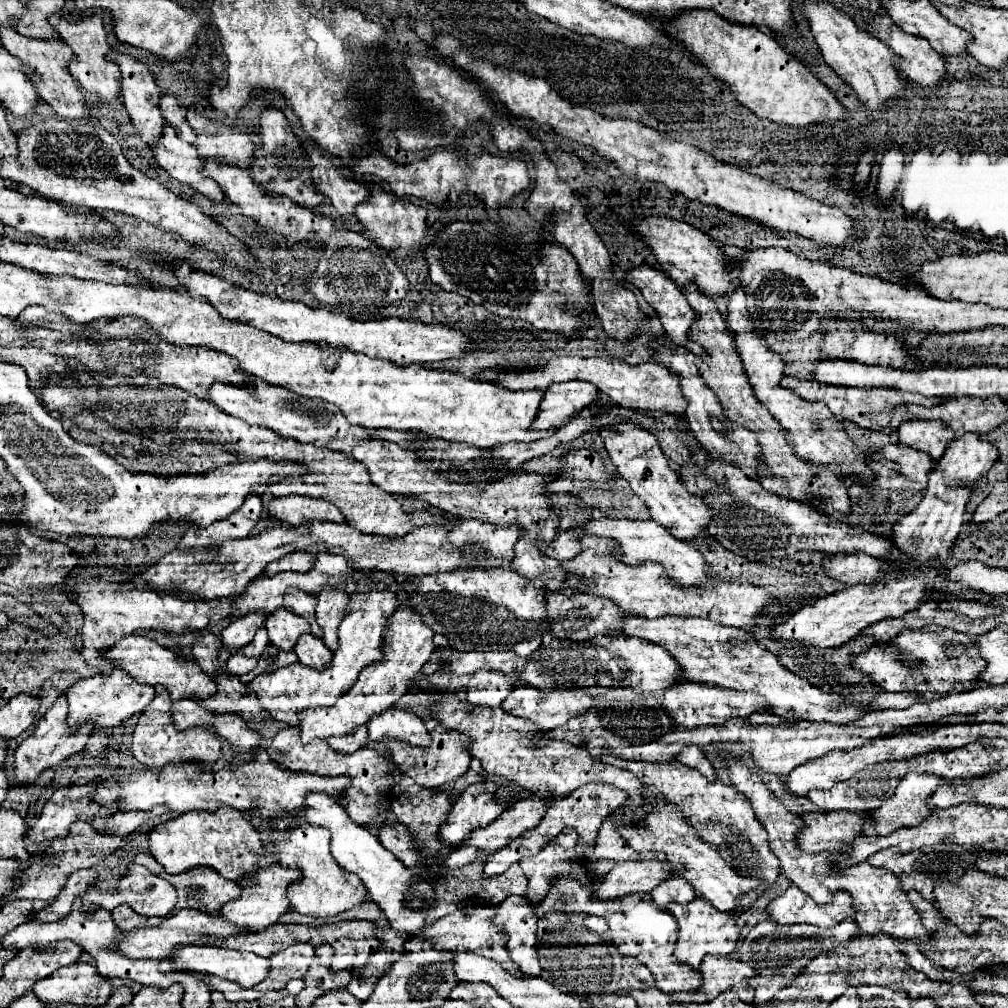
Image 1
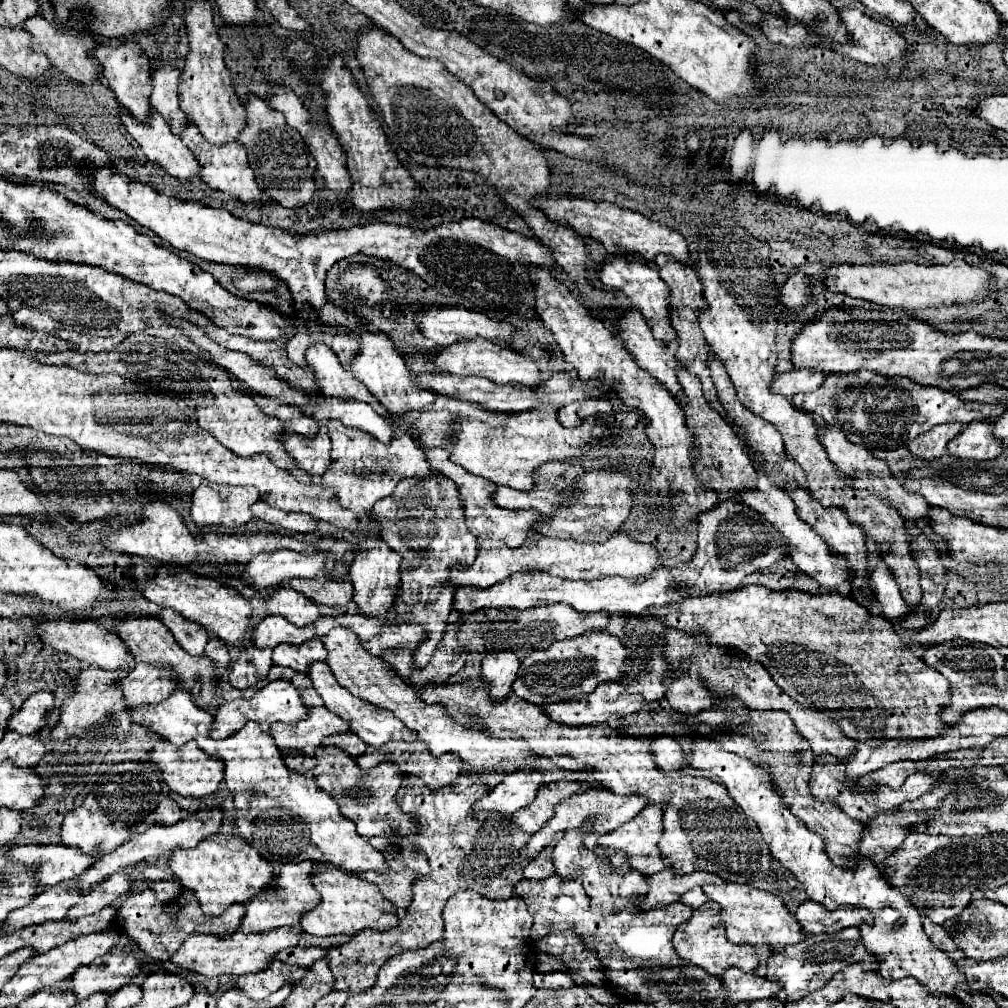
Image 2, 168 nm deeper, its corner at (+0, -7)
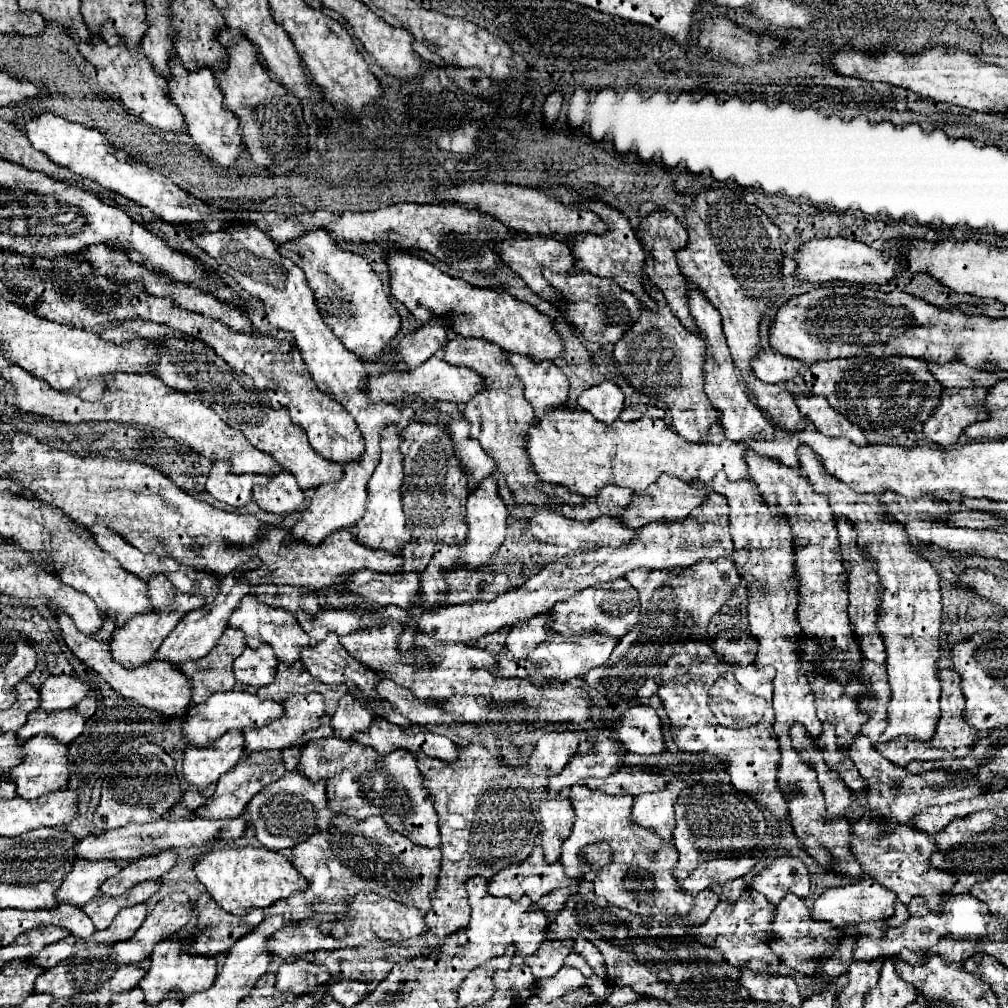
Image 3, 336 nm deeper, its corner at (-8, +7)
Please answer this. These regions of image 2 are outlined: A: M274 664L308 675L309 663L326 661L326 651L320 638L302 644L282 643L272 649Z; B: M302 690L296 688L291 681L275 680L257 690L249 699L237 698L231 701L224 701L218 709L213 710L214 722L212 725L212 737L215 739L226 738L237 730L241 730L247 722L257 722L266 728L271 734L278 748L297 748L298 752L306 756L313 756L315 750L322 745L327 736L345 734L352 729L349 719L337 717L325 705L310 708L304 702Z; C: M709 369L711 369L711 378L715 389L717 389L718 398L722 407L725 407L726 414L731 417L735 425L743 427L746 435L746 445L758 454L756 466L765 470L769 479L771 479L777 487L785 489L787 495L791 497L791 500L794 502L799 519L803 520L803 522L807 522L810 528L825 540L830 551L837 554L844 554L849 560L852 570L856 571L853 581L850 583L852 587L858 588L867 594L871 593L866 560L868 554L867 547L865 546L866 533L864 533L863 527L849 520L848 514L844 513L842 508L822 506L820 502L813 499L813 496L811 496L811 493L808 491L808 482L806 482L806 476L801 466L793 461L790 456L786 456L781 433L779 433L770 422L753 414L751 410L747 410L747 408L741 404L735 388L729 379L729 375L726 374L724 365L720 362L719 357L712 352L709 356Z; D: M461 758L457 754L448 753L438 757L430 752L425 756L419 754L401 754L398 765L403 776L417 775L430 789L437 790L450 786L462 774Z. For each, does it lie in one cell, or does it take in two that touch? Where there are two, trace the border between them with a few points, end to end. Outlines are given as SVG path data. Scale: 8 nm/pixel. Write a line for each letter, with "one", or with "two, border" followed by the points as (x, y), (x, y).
A: one
B: two, border (310, 708), (303, 719), (290, 723), (276, 722), (266, 728)
C: two, border (785, 488), (782, 483), (788, 477), (791, 477), (807, 490)
D: one

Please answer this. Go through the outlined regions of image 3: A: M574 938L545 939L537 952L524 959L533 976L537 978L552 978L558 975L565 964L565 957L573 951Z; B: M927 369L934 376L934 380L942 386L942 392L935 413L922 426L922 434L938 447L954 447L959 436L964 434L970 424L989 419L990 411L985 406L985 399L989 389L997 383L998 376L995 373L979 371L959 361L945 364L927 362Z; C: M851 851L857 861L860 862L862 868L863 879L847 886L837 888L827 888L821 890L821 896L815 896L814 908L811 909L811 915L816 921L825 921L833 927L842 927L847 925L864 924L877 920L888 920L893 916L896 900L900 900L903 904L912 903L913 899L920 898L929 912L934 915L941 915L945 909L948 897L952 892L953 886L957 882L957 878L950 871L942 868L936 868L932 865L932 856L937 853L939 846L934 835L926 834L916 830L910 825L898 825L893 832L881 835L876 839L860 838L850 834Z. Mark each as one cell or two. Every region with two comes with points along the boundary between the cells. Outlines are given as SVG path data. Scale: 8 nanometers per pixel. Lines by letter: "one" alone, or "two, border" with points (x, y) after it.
A: one
B: two, border (942, 388), (983, 386), (988, 389)
C: two, border (864, 878), (873, 877), (897, 898)

